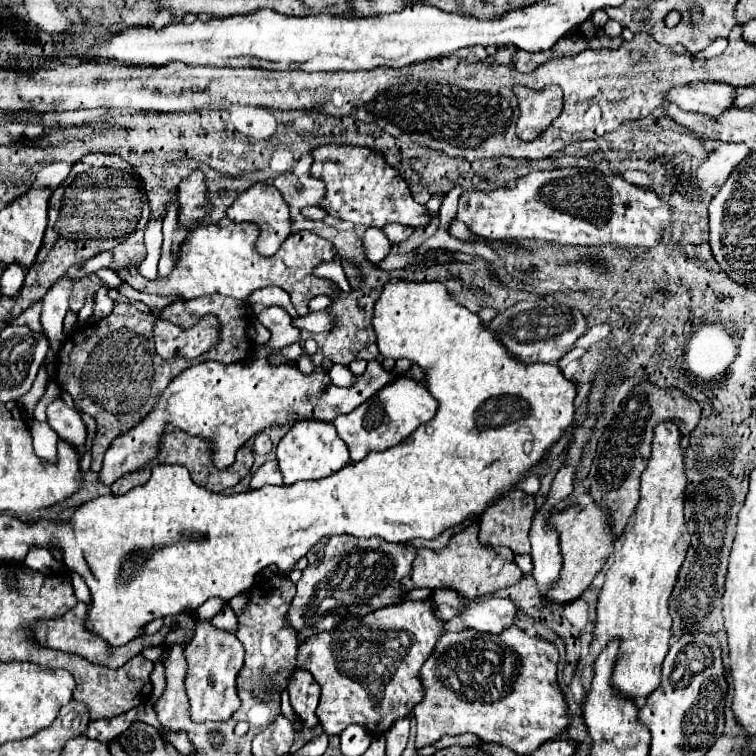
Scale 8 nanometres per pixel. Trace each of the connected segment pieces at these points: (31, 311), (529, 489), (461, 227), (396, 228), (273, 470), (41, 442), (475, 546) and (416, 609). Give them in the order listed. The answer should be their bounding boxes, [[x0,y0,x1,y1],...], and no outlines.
[[10,303,42,333],[515,474,540,495],[450,221,474,241],[382,223,414,245],[250,461,282,489],[30,421,58,463],[400,525,522,601],[296,601,444,737]]

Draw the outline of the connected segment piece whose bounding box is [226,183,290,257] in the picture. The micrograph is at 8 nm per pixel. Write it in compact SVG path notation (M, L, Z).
M256 183L254 187L250 187L248 191L244 191L232 207L228 207L226 211L228 219L234 221L234 223L254 223L260 231L258 239L256 239L256 251L262 255L262 257L272 257L282 241L286 241L286 237L290 235L290 211L286 207L286 201L282 199L282 195L278 195L278 189L276 187L270 187L268 183Z

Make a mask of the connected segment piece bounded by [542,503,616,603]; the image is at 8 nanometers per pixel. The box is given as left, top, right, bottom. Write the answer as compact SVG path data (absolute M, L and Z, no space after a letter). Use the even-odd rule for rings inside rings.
M596 503L590 505L574 505L564 511L558 511L550 517L550 527L556 529L560 535L560 553L562 553L562 569L560 569L560 579L550 591L546 591L542 597L550 603L570 603L578 599L592 583L596 573L604 567L606 555L614 551L616 539L610 535L608 527L608 517L606 509L598 507Z

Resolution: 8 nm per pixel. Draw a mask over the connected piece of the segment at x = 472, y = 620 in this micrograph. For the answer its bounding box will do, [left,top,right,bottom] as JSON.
[460,597,516,633]

